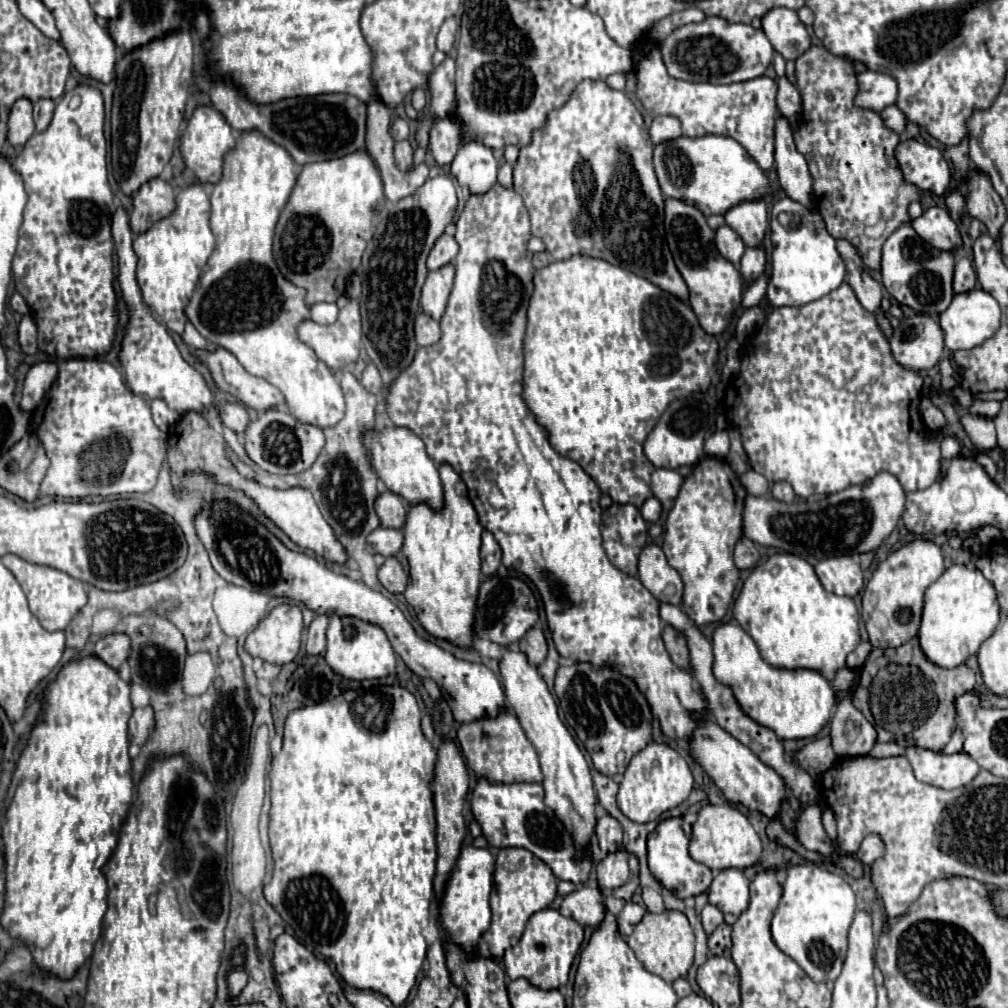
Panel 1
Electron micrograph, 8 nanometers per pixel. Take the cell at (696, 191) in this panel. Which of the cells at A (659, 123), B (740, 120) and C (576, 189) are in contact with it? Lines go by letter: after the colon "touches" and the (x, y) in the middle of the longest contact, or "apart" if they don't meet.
A: touches (668, 139)
B: touches (735, 141)
C: touches (655, 173)

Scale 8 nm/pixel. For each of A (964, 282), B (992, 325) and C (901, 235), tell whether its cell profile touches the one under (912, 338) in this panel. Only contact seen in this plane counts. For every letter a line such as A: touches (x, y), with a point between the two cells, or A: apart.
A: apart
B: touches (943, 333)
C: touches (924, 313)

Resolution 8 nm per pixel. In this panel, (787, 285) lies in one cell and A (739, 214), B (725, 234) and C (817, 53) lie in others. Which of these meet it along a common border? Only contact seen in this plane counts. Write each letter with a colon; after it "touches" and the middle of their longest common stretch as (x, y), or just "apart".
A: touches (768, 218)
B: apart
C: touches (826, 227)

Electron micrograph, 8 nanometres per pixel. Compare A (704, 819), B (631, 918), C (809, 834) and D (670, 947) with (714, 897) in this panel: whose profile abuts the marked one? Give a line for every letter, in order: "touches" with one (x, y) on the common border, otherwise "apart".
A: touches (730, 867)
B: apart
C: apart
D: apart

